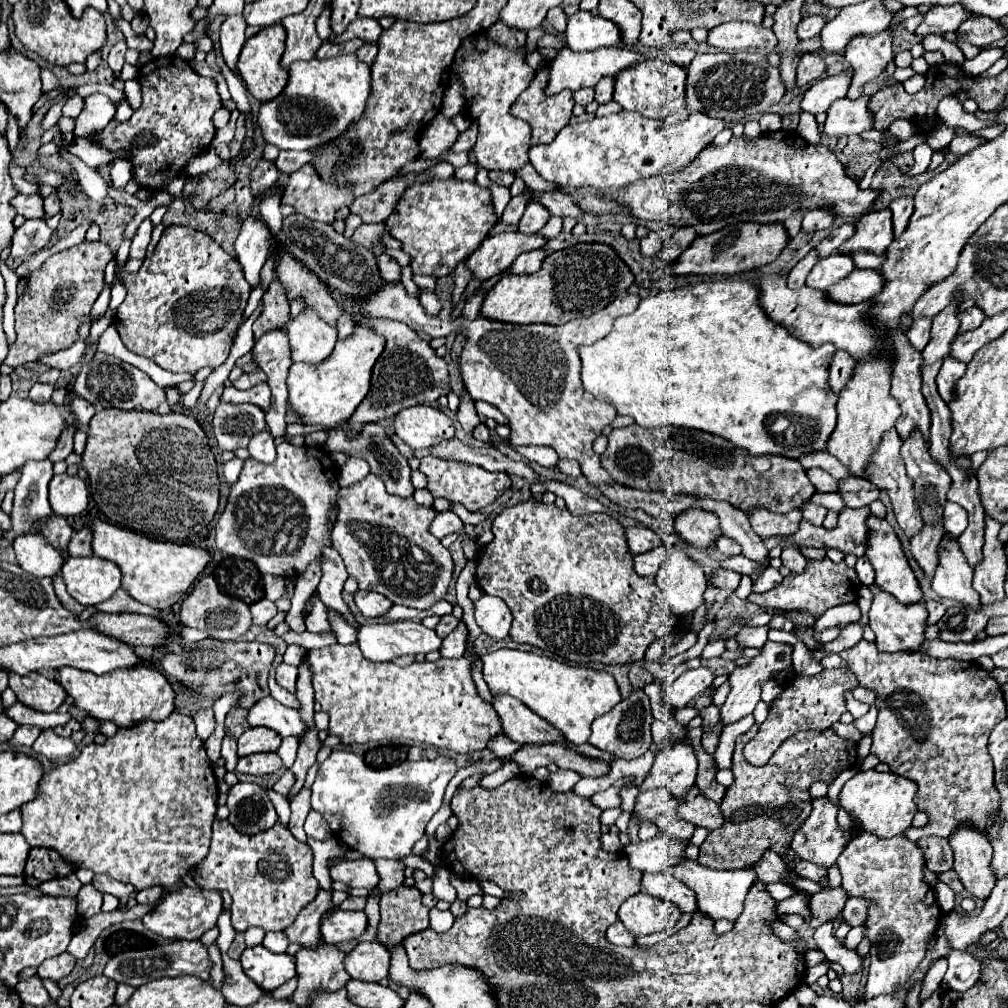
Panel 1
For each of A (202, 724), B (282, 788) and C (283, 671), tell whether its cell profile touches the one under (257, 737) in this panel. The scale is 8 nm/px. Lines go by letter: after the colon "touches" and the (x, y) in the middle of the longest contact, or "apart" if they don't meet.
A: apart
B: apart
C: apart

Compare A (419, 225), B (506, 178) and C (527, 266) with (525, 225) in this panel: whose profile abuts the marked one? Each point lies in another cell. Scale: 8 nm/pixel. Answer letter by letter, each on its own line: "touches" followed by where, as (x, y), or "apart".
A: apart
B: apart
C: apart

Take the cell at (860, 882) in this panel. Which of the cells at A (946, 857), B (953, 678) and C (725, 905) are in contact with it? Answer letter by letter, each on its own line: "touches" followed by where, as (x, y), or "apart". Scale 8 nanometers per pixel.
A: touches (922, 852)
B: touches (908, 838)
C: apart

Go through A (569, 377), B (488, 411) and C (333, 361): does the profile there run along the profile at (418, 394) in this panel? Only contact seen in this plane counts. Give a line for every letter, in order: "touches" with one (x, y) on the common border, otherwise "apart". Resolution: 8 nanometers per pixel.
A: touches (390, 320)
B: apart
C: touches (374, 364)

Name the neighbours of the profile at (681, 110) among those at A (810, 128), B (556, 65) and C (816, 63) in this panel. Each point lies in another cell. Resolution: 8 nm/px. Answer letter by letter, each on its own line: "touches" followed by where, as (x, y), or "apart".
A: apart
B: touches (628, 67)
C: apart

